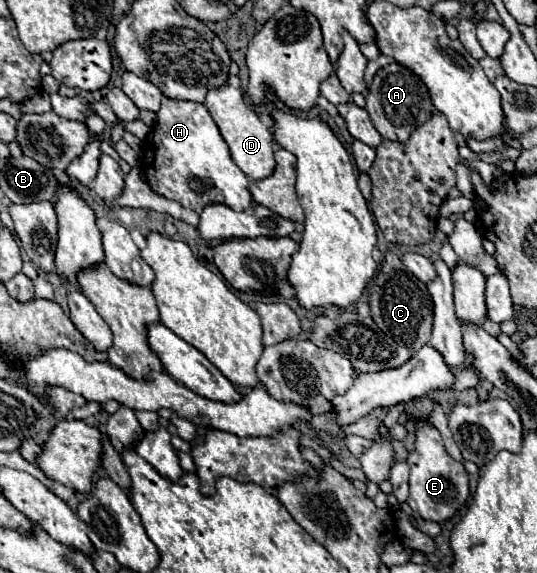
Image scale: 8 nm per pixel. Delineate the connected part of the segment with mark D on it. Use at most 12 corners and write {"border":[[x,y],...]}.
{"border":[[231,75],[205,99],[249,179],[275,169],[273,135]]}

